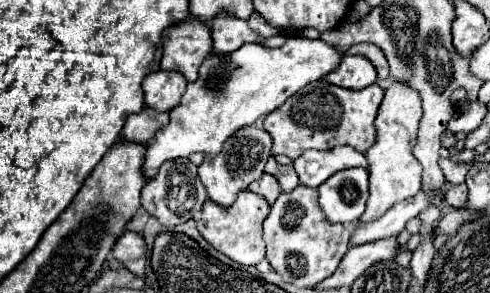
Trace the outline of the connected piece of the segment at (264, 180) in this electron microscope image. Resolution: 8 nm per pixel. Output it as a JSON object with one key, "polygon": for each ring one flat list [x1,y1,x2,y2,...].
{"polygon":[[266,172,258,178,258,182,252,182,250,190,262,194,270,204,280,196,280,184,276,182,276,178,272,178,272,174,266,174]]}

